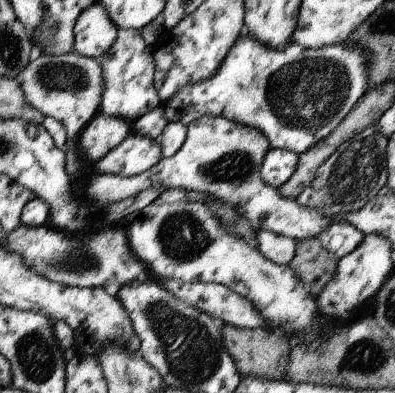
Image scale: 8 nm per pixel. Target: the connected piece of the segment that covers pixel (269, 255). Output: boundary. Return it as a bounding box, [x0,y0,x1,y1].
[255,231,298,265]

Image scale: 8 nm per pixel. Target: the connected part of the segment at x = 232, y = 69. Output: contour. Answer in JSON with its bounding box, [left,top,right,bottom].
[159,31,369,155]

